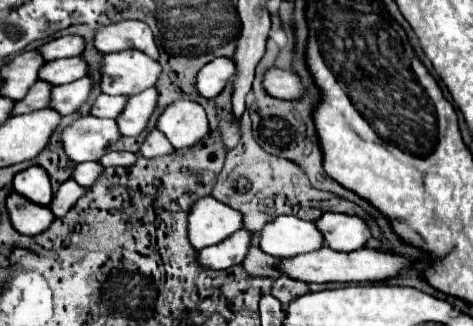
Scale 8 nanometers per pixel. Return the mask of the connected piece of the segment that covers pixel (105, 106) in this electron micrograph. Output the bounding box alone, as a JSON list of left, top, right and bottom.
[91,94,127,118]

